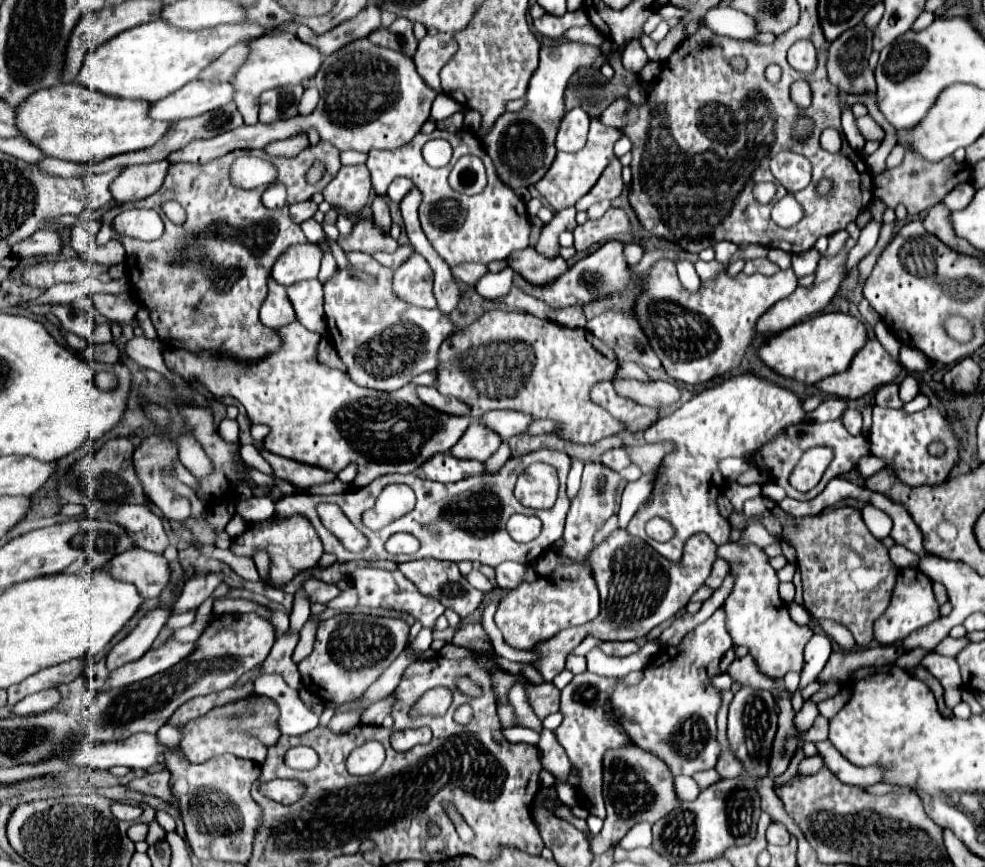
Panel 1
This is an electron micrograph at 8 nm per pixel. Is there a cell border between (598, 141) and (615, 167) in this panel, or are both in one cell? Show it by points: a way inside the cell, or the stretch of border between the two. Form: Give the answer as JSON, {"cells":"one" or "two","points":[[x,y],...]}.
{"cells":"two","points":[[574,207],[597,184],[597,180],[599,180],[605,168],[612,162],[612,157],[614,157]]}

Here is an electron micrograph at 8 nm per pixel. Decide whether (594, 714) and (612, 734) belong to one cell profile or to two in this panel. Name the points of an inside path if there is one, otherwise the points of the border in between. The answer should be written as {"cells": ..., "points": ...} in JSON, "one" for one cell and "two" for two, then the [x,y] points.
{"cells":"one","points":[[597,731]]}

